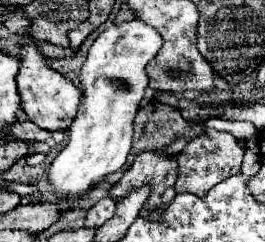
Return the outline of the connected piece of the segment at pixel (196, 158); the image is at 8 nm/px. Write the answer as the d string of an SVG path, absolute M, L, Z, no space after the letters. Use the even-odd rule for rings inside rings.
M207 129L207 139L191 139L179 153L177 193L205 195L213 185L233 175L233 169L221 169L221 131ZM229 171L229 175L225 175Z

